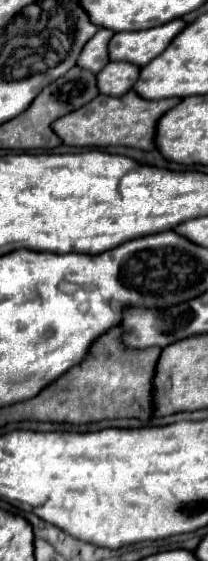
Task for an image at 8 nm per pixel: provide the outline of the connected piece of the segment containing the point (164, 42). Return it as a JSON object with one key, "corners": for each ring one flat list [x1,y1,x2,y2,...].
{"corners":[[182,19,164,23,160,27,144,29,144,31,124,31,112,35,108,43,108,59,110,61,126,61,138,67,144,67,150,63,156,55,160,55,184,29,186,23]]}

